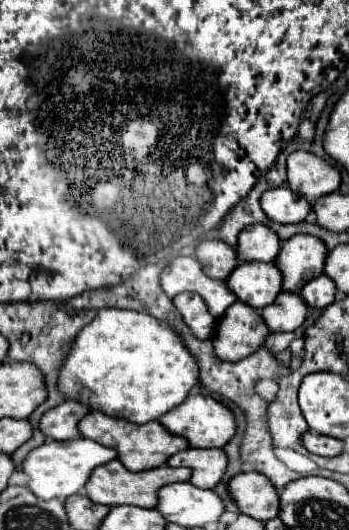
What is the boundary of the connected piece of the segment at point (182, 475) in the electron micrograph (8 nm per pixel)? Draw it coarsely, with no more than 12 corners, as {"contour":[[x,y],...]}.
{"contour":[[118,459],[92,471],[86,497],[108,507],[156,507],[168,483],[190,469],[132,473]]}

